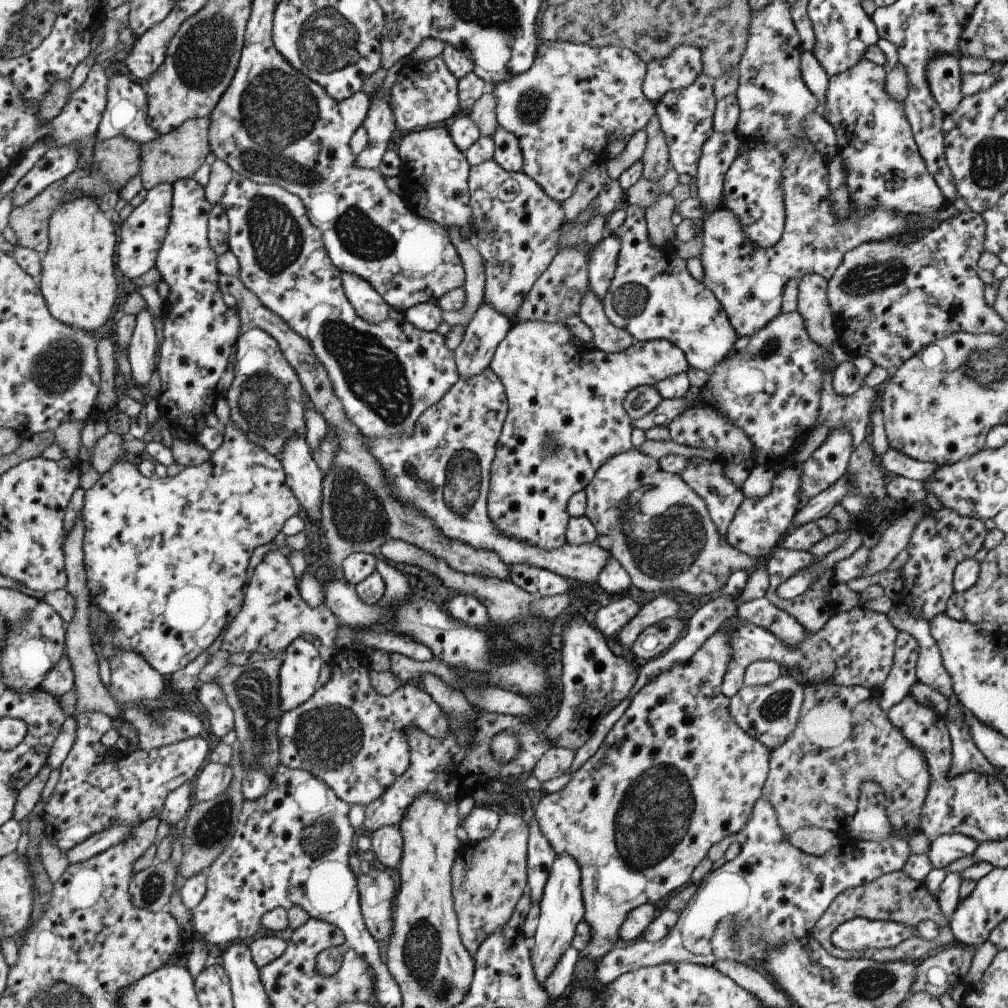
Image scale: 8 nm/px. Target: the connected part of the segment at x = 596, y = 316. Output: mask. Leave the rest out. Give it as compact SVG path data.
M589 286L582 295L578 312L578 318L589 328L592 349L605 353L619 353L626 350L634 340L626 331L614 328L602 312L602 303Z

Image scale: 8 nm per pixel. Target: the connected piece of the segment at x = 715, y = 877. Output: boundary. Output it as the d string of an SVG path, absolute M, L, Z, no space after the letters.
M760 796L753 804L747 823L734 835L734 841L740 847L737 856L725 861L713 872L709 871L697 883L693 897L689 900L687 907L681 910L669 933L661 938L661 941L653 943L638 938L615 946L600 960L596 960L592 971L593 982L607 985L628 971L675 962L712 967L717 960L726 959L760 970L765 947L774 947L790 939L805 937L837 894L843 890L875 881L885 874L902 870L910 856L907 840L893 837L880 842L857 840L856 844L851 844L851 846L834 845L824 854L809 855L788 844L782 836L775 808Z

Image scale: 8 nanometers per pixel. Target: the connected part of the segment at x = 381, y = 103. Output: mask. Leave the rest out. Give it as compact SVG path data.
M373 93L373 96L370 96L370 100L371 102L367 110L367 115L362 123L367 136L367 145L358 156L354 157L352 166L357 169L370 169L371 171L375 171L378 169L382 155L387 151L387 145L389 144L391 134L393 134L395 128L392 113L389 109L388 95L383 96L379 94L379 97L375 99L375 94Z

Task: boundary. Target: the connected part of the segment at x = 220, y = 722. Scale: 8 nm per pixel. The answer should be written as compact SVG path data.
M202 683L197 690L197 698L207 712L207 722L215 737L225 736L233 730L231 708L226 704L224 695L216 683Z

